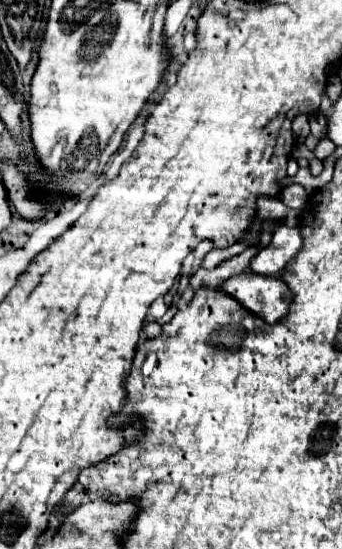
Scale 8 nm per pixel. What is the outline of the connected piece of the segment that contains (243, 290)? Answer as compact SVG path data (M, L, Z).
M242 272L228 278L218 286L218 290L238 300L248 312L254 312L254 316L266 320L268 324L276 324L288 312L288 288L280 278Z

